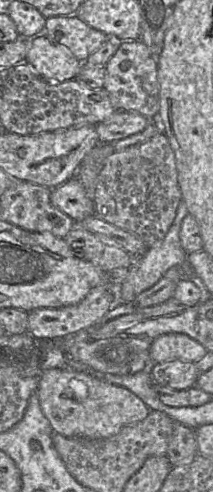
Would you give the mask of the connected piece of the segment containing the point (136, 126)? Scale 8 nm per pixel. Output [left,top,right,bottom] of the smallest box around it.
[96,111,151,143]

